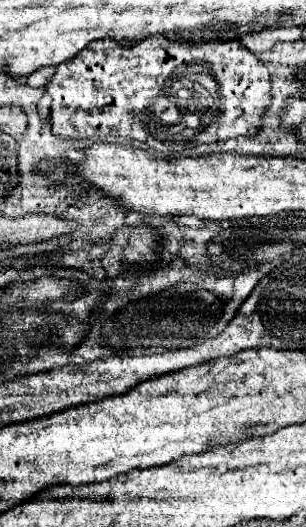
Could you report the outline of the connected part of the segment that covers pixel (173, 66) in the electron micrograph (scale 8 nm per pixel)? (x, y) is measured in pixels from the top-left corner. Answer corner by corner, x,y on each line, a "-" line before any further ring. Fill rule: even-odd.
150,36
148,40
144,38
140,44
134,44
132,48
124,48
122,44
116,44
116,40
96,40
84,48
84,52
78,52
72,60
66,60
64,64
56,66
56,74
52,80
46,84
46,90
52,96
52,106
50,106
50,122
52,122
52,132
60,138
92,138
92,136
128,136
138,142
148,144
152,150
160,152
162,156
174,156
176,152
194,148
204,142
216,142
216,140
226,140
234,136
250,136
262,126
262,114
270,106
270,76
266,66
252,54
252,52
242,52
248,50
244,48
238,40
220,40
220,42
176,42
168,40
166,36

